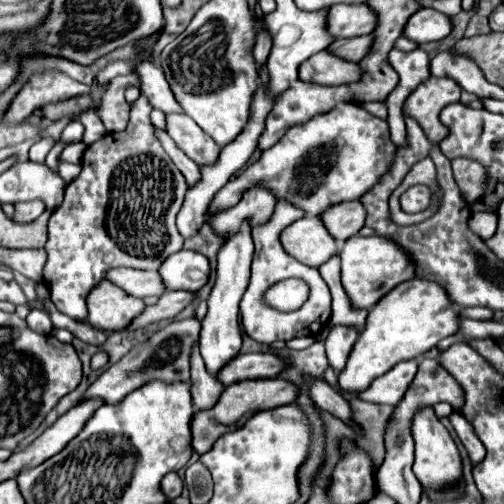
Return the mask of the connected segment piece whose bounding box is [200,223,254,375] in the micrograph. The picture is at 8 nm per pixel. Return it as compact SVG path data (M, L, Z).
M244 223L240 233L228 241L224 241L224 245L218 253L216 285L208 297L208 313L202 321L200 355L202 355L210 375L218 375L216 371L220 371L220 367L224 367L228 361L232 361L240 353L242 333L240 333L240 323L238 323L238 305L240 305L240 299L250 281L252 255L254 255L254 243L250 237L250 227Z

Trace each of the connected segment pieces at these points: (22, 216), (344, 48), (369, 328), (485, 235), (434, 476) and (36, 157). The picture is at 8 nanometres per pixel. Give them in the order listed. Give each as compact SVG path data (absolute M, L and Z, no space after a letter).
M40 201L16 203L14 207L16 207L16 213L14 213L12 221L16 221L16 223L30 223L44 213L44 203L40 203Z
M362 35L362 37L350 37L350 39L338 39L334 41L328 49L332 53L344 55L344 59L352 59L352 61L360 61L368 55L370 47L374 43L374 35Z
M428 279L404 281L384 295L368 315L364 333L360 333L346 369L338 375L342 391L364 391L376 377L388 373L396 363L416 359L430 351L440 339L456 335L460 329L460 313L452 307L452 299L438 283Z
M472 213L470 225L474 227L476 234L483 240L491 238L496 233L498 219L494 213Z
M428 407L428 411L420 411L420 415L416 415L416 423L412 425L412 435L414 435L414 443L416 443L414 475L420 479L422 487L430 487L434 491L446 491L448 487L454 487L456 483L460 483L462 461L460 461L458 449L456 449L450 433L436 419L434 409Z
M44 137L30 148L29 150L29 160L36 163L44 163L47 154L50 149L54 146L55 141L52 138Z

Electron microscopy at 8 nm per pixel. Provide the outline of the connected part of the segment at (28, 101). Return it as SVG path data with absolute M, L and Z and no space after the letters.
M58 71L34 75L34 77L30 77L30 83L26 83L24 89L12 101L4 121L6 123L22 121L30 113L34 113L36 109L40 109L48 103L66 101L66 99L72 99L78 95L90 95L90 87L82 85Z

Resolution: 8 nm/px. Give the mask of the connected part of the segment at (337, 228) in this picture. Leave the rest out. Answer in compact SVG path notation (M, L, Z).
M360 201L338 203L336 207L330 207L320 219L324 221L324 225L328 225L328 231L332 231L334 239L338 243L344 243L364 227L366 209Z

